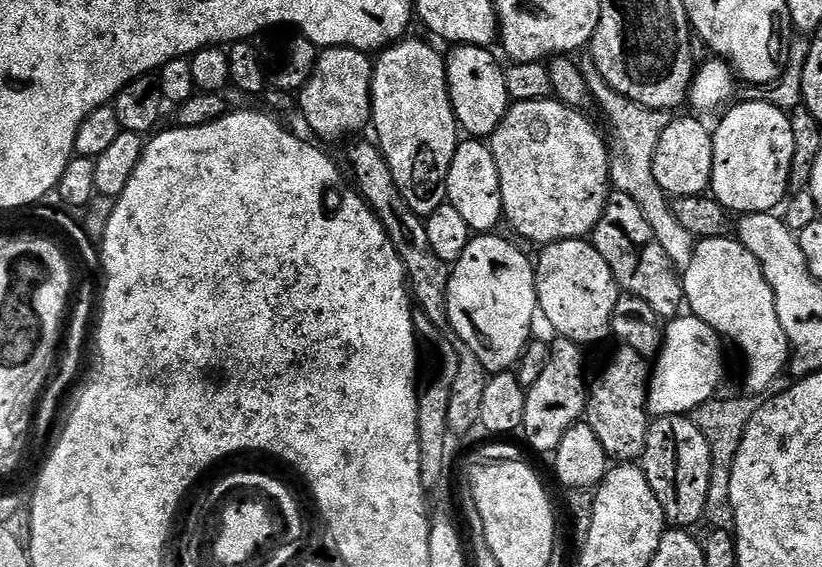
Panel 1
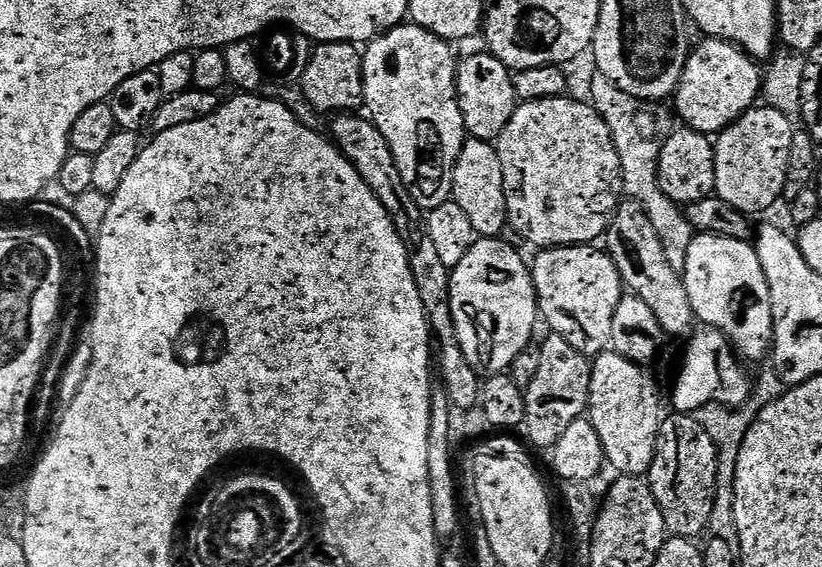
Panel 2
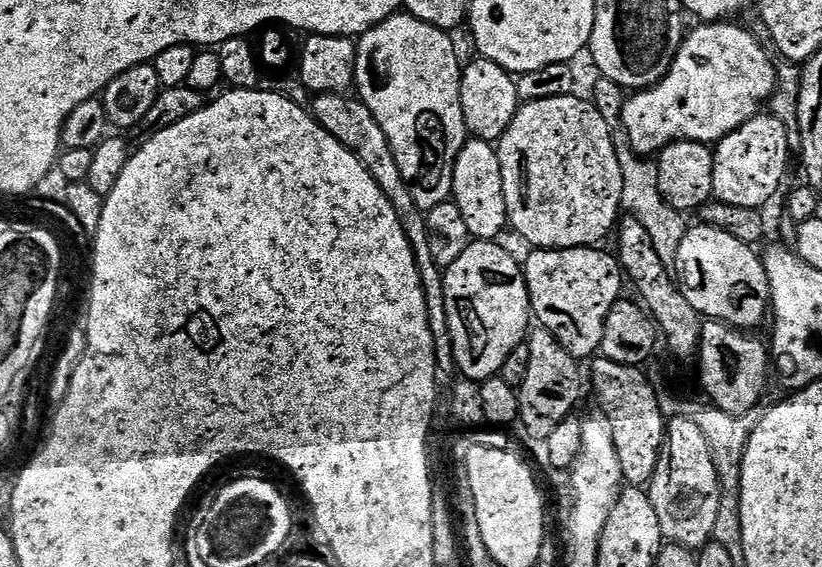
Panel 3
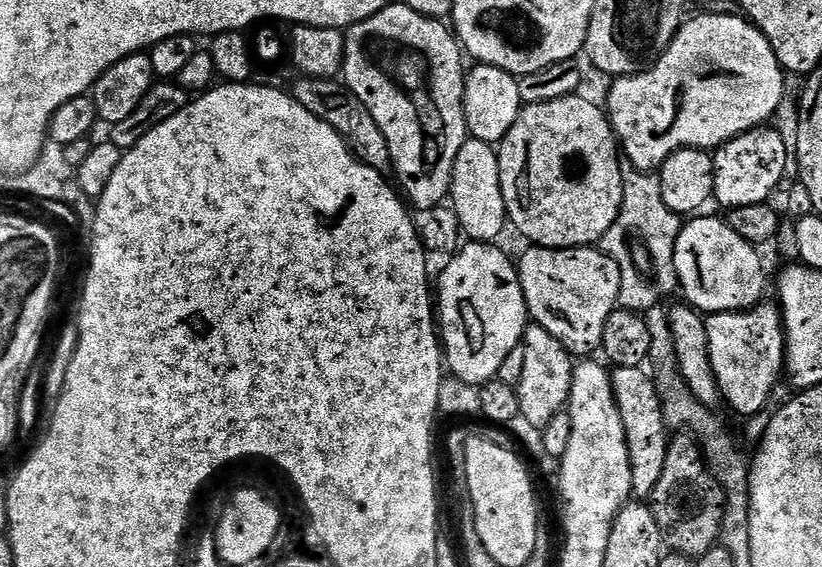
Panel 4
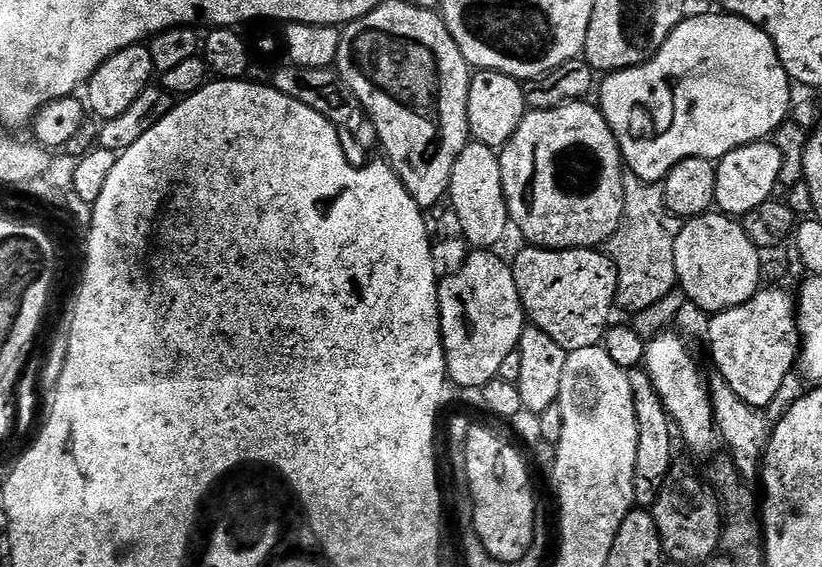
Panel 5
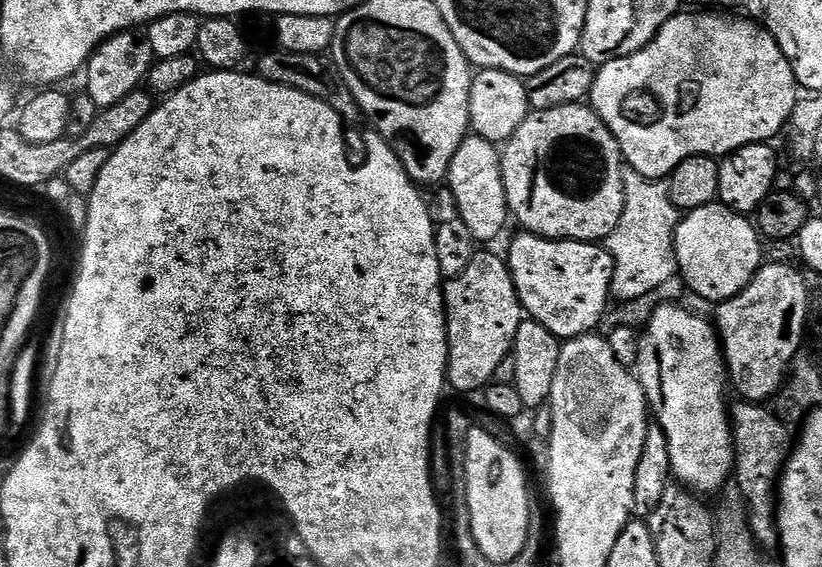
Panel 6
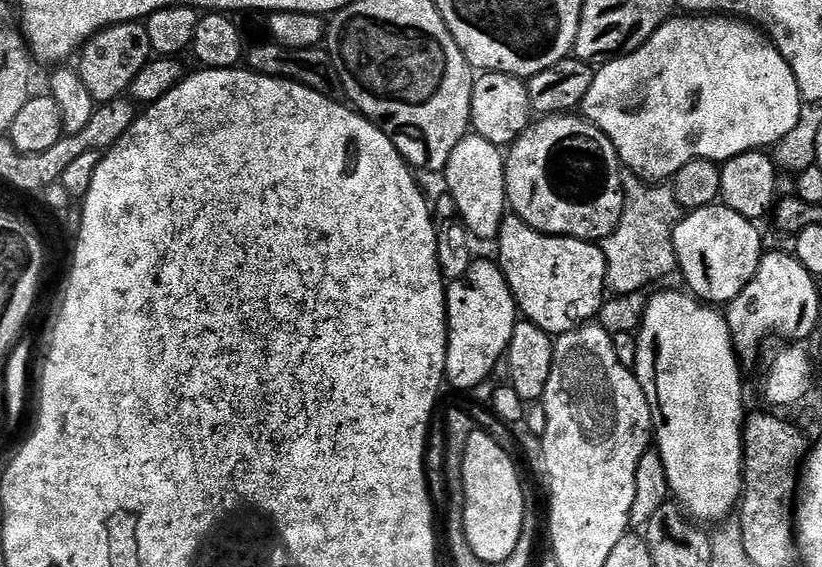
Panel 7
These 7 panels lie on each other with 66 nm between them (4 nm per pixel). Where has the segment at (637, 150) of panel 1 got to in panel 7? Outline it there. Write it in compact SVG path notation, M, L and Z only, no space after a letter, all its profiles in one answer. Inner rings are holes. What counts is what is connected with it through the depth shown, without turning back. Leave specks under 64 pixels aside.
M630 171L623 173L624 209L614 230L602 242L606 254L606 288L612 296L643 292L659 285L660 279L678 267L674 250L674 230L682 219L682 209L673 189L641 180Z

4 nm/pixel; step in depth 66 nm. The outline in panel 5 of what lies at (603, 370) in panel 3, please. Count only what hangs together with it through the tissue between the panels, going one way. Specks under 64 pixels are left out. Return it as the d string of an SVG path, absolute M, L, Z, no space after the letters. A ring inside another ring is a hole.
M636 370L631 373L634 414L638 424L638 462L634 466L634 498L641 509L651 509L664 485L664 479L670 475L672 461L672 440L674 444L674 425L668 418L663 404L652 388L652 380L647 371Z

